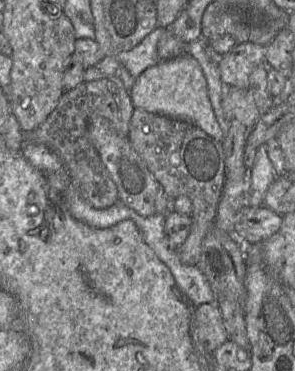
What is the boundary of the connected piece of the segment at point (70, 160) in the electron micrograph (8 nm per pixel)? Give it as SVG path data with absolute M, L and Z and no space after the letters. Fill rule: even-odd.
M119 75L84 81L61 95L56 108L31 134L31 142L46 145L59 156L69 174L71 185L91 206L107 208L117 201L118 190L90 140L90 118L105 117L121 136L128 136L134 109L130 93Z

